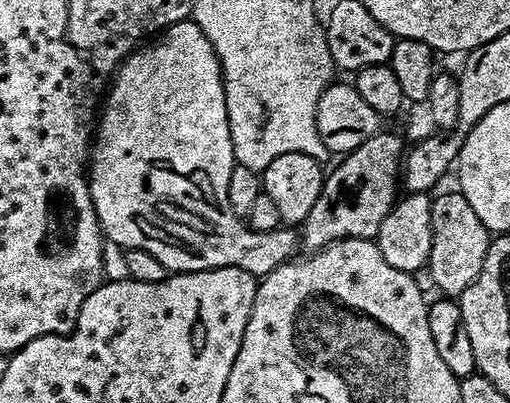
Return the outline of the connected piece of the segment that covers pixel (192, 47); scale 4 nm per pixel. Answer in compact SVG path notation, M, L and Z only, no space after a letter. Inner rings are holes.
M191 19L168 26L155 38L155 41L156 45L145 44L129 53L115 70L114 76L116 78L112 81L112 90L109 91L108 98L104 101L104 114L100 117L100 129L98 125L98 132L95 134L94 144L90 149L90 172L87 174L88 190L92 196L96 217L100 220L103 236L125 250L141 249L143 252L148 252L160 265L163 265L166 270L173 274L201 273L203 269L238 267L242 271L251 273L257 279L264 277L270 271L274 271L278 266L284 264L297 252L297 250L295 251L296 233L287 227L275 229L273 233L257 233L255 229L237 217L235 211L229 209L222 200L222 179L227 179L237 164L236 156L232 150L230 127L228 126L224 79L220 72L220 61L216 58L214 47L210 43L210 39L206 39L202 27L198 27L196 22Z

